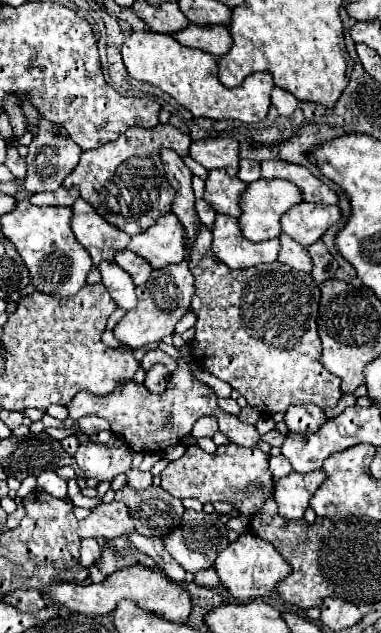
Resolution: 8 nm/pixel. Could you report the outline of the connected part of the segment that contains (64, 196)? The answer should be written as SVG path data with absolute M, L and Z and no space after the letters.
M60 186L56 192L38 192L38 194L32 194L28 200L34 206L72 206L76 198L78 198L76 188L68 190L68 188Z

